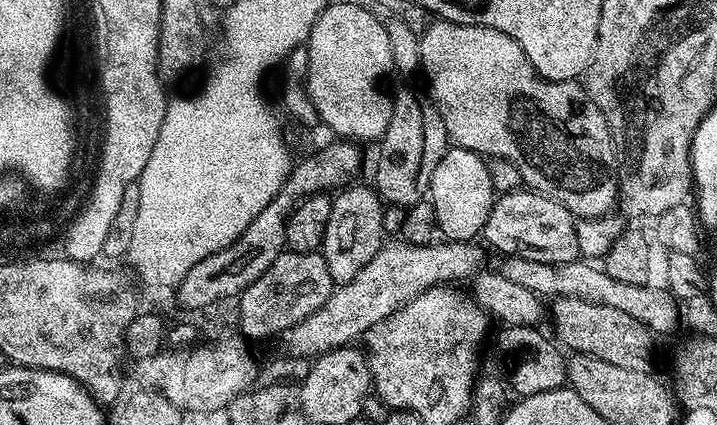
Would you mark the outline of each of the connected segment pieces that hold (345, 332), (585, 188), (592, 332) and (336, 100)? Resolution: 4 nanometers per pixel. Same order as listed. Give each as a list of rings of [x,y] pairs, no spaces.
[[[449,240],[430,244],[385,243],[384,247],[378,250],[378,254],[374,254],[374,258],[370,258],[370,262],[366,262],[366,266],[362,266],[362,270],[358,270],[354,278],[350,278],[350,282],[333,287],[330,298],[326,298],[326,302],[322,302],[322,306],[318,306],[318,310],[314,310],[310,318],[302,318],[302,322],[286,329],[282,334],[285,348],[283,351],[290,356],[315,358],[335,348],[349,347],[353,342],[359,341],[369,328],[382,322],[390,314],[394,314],[403,304],[410,303],[426,289],[456,282],[452,280],[477,276],[485,267],[485,249],[483,247],[480,249],[478,245],[479,243],[467,240]]]
[[[439,18],[433,19],[423,32],[419,33],[420,37],[420,68],[424,76],[428,79],[427,95],[431,96],[432,103],[442,114],[442,122],[448,131],[448,139],[455,147],[465,148],[471,152],[478,152],[485,158],[495,158],[498,160],[509,160],[511,164],[520,171],[520,179],[531,191],[541,192],[543,196],[549,196],[556,200],[566,210],[570,210],[572,215],[577,218],[587,218],[589,216],[606,216],[617,207],[618,204],[618,172],[616,149],[612,147],[612,135],[606,126],[606,118],[598,106],[588,98],[587,92],[584,91],[583,83],[576,80],[545,80],[534,70],[530,58],[502,30],[490,30],[481,24],[455,24],[449,20]]]
[[[555,297],[550,304],[550,320],[556,327],[554,336],[565,349],[573,353],[581,352],[614,366],[626,366],[639,372],[649,367],[653,333],[648,327],[626,314],[623,310],[613,310],[611,306],[598,306],[598,302],[584,302],[582,298]]]
[[[329,3],[327,8],[321,10],[306,41],[308,49],[306,91],[309,101],[316,108],[319,123],[321,125],[324,123],[330,131],[336,132],[332,134],[337,137],[353,142],[379,141],[386,126],[390,126],[392,113],[391,99],[387,95],[384,97],[376,85],[387,72],[393,71],[390,38],[385,21],[383,19],[380,21],[375,16],[377,13],[372,12],[367,12],[360,4]]]

